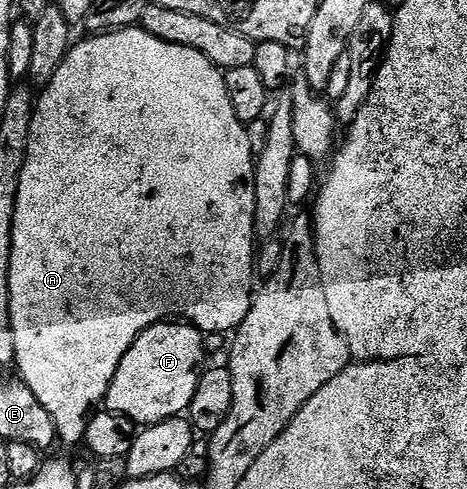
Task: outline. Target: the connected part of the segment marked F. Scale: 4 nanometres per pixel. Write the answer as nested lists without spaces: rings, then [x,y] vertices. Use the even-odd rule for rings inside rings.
[[[165,321],[146,329],[134,341],[134,345],[130,345],[126,357],[122,357],[118,365],[118,373],[114,373],[114,381],[110,385],[106,400],[107,410],[130,417],[138,425],[155,424],[183,416],[194,401],[194,393],[198,389],[202,374],[200,362],[204,359],[204,339],[205,332],[187,321]]]

